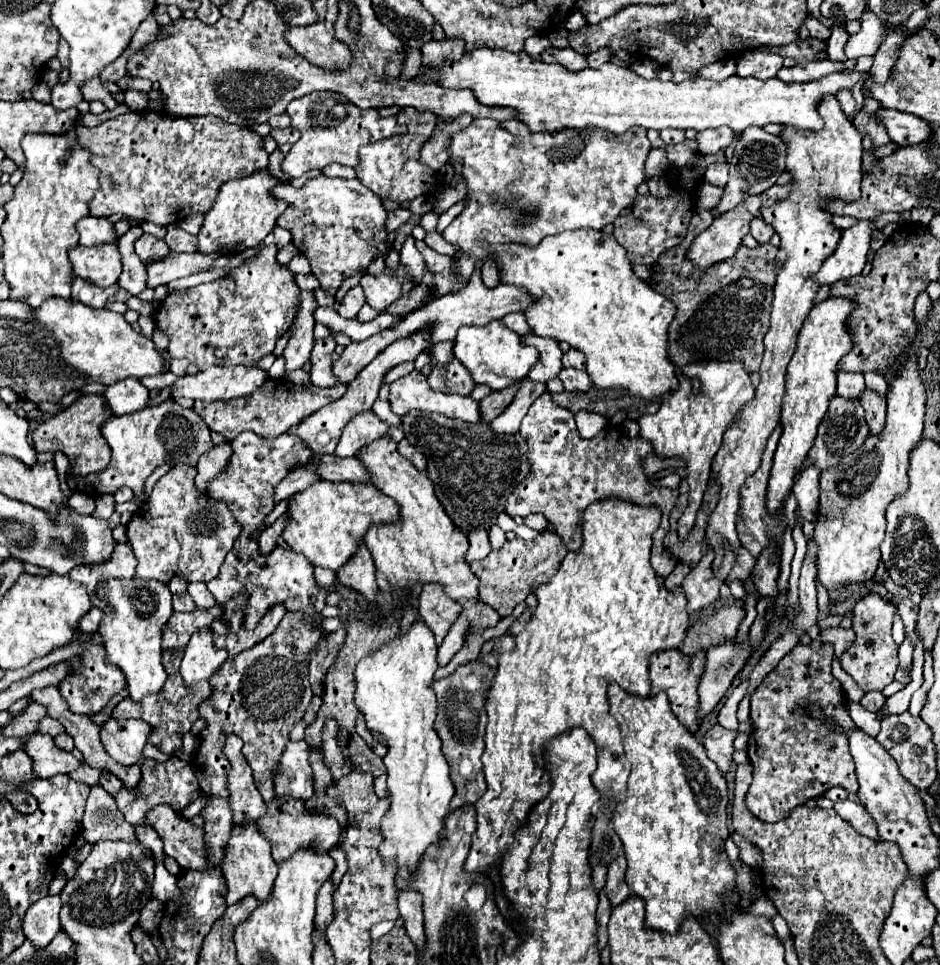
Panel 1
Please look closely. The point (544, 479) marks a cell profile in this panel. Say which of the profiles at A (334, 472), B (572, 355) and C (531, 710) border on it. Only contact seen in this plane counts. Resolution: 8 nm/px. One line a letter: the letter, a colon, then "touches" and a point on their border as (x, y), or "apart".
A: apart
B: apart
C: touches (633, 503)

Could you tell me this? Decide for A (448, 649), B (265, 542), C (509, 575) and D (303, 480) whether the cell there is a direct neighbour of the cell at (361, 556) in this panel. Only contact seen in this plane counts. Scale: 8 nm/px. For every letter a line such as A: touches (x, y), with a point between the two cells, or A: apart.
A: apart
B: apart
C: apart
D: apart

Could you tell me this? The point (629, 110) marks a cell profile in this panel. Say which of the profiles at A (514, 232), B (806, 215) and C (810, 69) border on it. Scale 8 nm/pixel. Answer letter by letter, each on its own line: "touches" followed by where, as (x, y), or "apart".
A: touches (591, 126)
B: touches (817, 113)
C: touches (797, 82)

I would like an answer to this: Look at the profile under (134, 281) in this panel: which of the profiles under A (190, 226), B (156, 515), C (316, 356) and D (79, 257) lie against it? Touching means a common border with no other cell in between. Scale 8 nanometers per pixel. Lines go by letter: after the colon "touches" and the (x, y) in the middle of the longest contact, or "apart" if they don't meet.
A: apart
B: apart
C: apart
D: touches (120, 260)

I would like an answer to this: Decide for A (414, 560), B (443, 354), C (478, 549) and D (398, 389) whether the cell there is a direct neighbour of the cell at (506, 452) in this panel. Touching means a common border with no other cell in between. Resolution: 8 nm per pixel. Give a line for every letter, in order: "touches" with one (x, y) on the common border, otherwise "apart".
A: touches (443, 506)
B: apart
C: touches (479, 529)
D: touches (441, 414)

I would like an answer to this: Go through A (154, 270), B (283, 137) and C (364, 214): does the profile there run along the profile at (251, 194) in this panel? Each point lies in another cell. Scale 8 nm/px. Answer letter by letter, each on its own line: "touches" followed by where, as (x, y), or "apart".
A: touches (209, 253)
B: apart
C: touches (280, 200)

